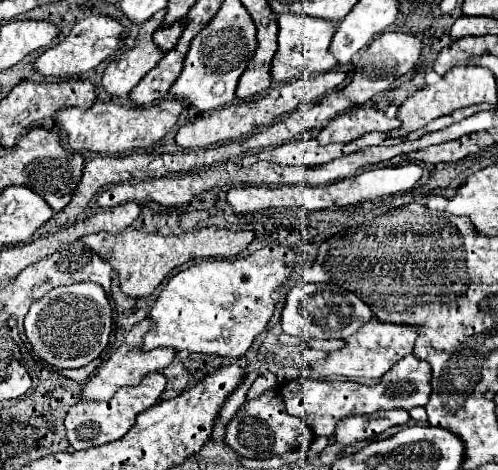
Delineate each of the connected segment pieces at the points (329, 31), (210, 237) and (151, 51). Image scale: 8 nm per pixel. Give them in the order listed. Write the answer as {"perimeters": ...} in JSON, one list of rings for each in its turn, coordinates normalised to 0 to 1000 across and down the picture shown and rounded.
{"perimeters":[[[[562,30],[558,34],[558,106],[546,128],[546,166],[554,174],[582,174],[586,166],[606,162],[606,149],[618,157],[643,157],[675,145],[675,119],[663,115],[659,98],[675,64],[675,47],[651,38],[627,38],[614,30]]],[[[406,485],[378,494],[369,502],[329,502],[317,494],[285,489],[249,489],[241,498],[197,494],[169,502],[165,515],[213,549],[241,583],[241,613],[257,630],[301,630],[325,596],[361,562],[394,549],[470,549],[510,511],[510,494],[466,494],[446,485]]],[[[333,17],[293,43],[281,60],[273,98],[253,111],[241,128],[217,136],[205,162],[209,191],[233,209],[257,209],[265,187],[329,123],[329,111],[309,94],[305,72],[325,55]]]]}

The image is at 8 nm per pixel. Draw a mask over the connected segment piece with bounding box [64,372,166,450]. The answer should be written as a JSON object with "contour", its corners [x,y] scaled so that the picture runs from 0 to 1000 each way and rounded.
{"contour":[[[305,791],[305,796],[293,796],[277,821],[245,821],[241,830],[233,830],[233,838],[217,855],[149,860],[129,894],[141,949],[149,957],[173,957],[173,953],[205,949],[245,932],[269,906],[269,889],[317,855],[329,826],[333,826],[333,804],[321,791]]]}

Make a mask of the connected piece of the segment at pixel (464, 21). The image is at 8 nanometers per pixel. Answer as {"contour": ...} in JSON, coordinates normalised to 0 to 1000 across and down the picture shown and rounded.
{"contour":[[[928,34],[928,38],[920,38],[916,51],[908,55],[908,68],[904,68],[908,85],[920,85],[920,81],[940,77],[940,72],[964,72],[964,64],[968,64],[968,51],[964,47],[968,43],[952,38],[952,34]]]}

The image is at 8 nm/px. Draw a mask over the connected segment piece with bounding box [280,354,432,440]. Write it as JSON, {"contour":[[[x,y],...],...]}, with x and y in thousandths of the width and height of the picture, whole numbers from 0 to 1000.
{"contour":[[[815,757],[791,783],[755,817],[755,821],[731,821],[715,813],[651,813],[651,809],[606,809],[598,817],[598,834],[590,830],[590,817],[562,821],[562,838],[570,843],[570,860],[578,881],[606,889],[635,928],[655,928],[667,936],[675,902],[687,885],[707,881],[751,881],[759,872],[827,872],[835,864],[855,864],[867,821],[867,787],[859,770],[839,766],[835,757]]]}

